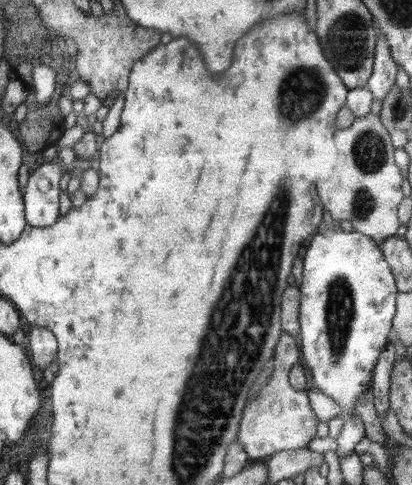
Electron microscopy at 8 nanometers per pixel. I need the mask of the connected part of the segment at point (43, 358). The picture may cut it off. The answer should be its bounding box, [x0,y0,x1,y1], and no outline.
[29,326,59,370]

